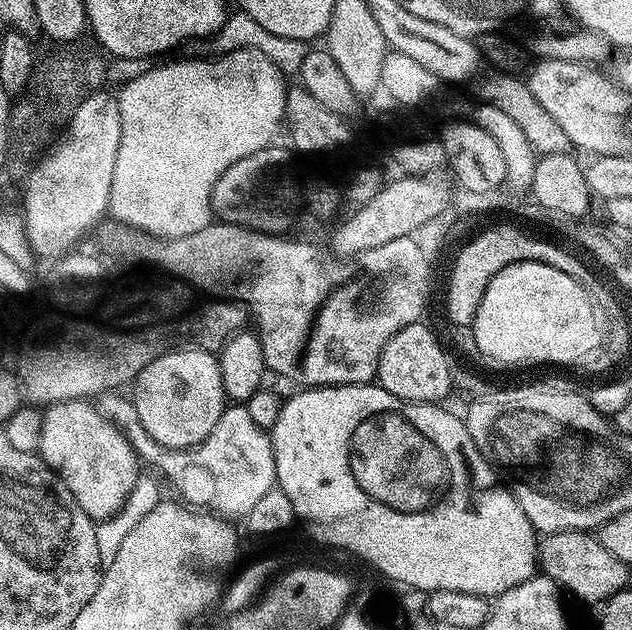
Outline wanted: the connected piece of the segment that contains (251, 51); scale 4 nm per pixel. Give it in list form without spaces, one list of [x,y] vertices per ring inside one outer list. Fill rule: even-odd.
[[[240,46],[228,54],[219,56],[217,60],[197,60],[196,62],[180,61],[172,65],[166,65],[156,70],[148,70],[140,74],[124,90],[120,90],[113,97],[114,105],[114,134],[110,140],[110,148],[116,153],[115,165],[112,166],[109,215],[115,216],[122,224],[127,224],[127,229],[142,232],[159,240],[172,240],[184,238],[184,234],[196,234],[196,230],[204,230],[204,226],[212,223],[210,210],[210,195],[224,170],[232,166],[232,162],[240,162],[240,158],[248,158],[248,154],[256,154],[266,143],[266,135],[270,132],[270,123],[282,112],[286,104],[286,88],[284,77],[278,67],[261,50],[252,46]]]

